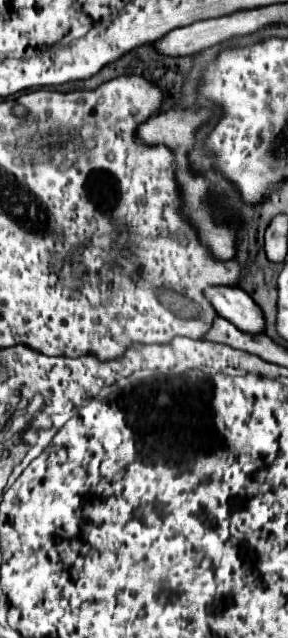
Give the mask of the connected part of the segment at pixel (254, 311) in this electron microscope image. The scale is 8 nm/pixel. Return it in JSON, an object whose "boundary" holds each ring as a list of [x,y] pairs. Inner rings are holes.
{"boundary":[[[213,287],[207,295],[217,309],[217,313],[231,321],[239,331],[249,335],[259,335],[265,331],[265,317],[261,307],[237,287]]]}

